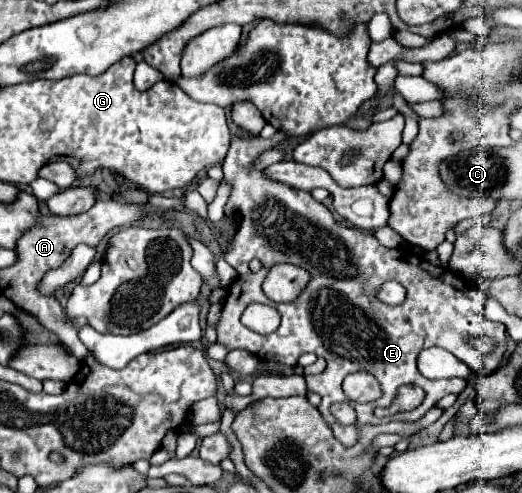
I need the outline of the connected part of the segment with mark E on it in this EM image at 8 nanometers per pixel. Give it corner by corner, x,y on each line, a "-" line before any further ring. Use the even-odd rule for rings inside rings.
278,131
270,140
234,138
222,164
224,180
232,184
226,214
236,214
240,224
232,238
232,248
224,254
224,260
238,272
238,280
230,286
224,300
222,318
218,324
218,342
226,344
228,350
242,348
256,354
260,360
274,360
286,366
296,364
298,356
306,352
314,352
316,356
326,358
326,370
318,376
306,376
306,388
308,392
322,396
322,404
318,406
320,414
326,418
336,438
342,444
350,446
358,440
356,426
340,424
330,412
332,404
346,402
340,384
348,376
348,372
372,372
384,392
384,396
372,404
350,402
350,406
358,414
358,424
380,424
393,420
415,422
432,406
436,406
440,398
452,392
460,392
454,390
456,380
424,378
416,368
418,352
430,346
442,346
458,360
468,364
476,374
492,374
506,350
506,326
500,322
490,322
484,316
486,296
476,284
470,284
466,280
462,282
462,278
448,268
428,264
422,256
416,256
408,248
390,250
380,246
368,232
340,226
332,218
330,210
324,204
316,202
310,192
264,180
260,170
250,170
250,162
258,154
276,146
285,138
-
252,258
258,258
264,264
264,268
256,274
248,270
248,262
-
272,264
296,264
312,274
308,288
296,302
272,304
264,296
262,282
266,280
-
386,280
396,280
406,288
404,306
386,306
374,298
376,290
-
254,302
274,306
280,312
282,324
278,326
278,330
274,330
272,334
258,334
240,322
246,306
-
478,336
494,338
496,348
490,354
478,352
470,344
470,340
-
402,384
416,384
426,392
422,406
410,412
396,413
388,420
386,417
381,420
376,418
374,410
390,406
396,398
396,390

